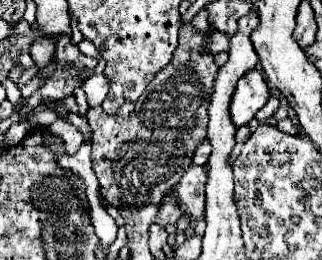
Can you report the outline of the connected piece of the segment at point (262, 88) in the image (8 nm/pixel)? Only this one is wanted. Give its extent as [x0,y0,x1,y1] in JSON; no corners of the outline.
[230,71,270,127]

